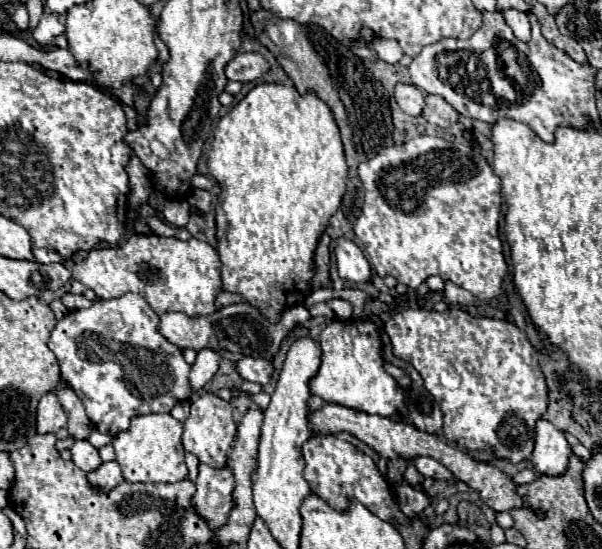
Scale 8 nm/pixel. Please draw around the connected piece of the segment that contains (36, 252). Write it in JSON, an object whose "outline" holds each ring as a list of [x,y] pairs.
{"outline":[[[34,248],[34,250],[32,250],[32,258],[34,258],[36,262],[42,262],[42,264],[62,262],[62,258],[60,258],[56,252],[50,252],[50,250],[44,250],[44,248]]]}

